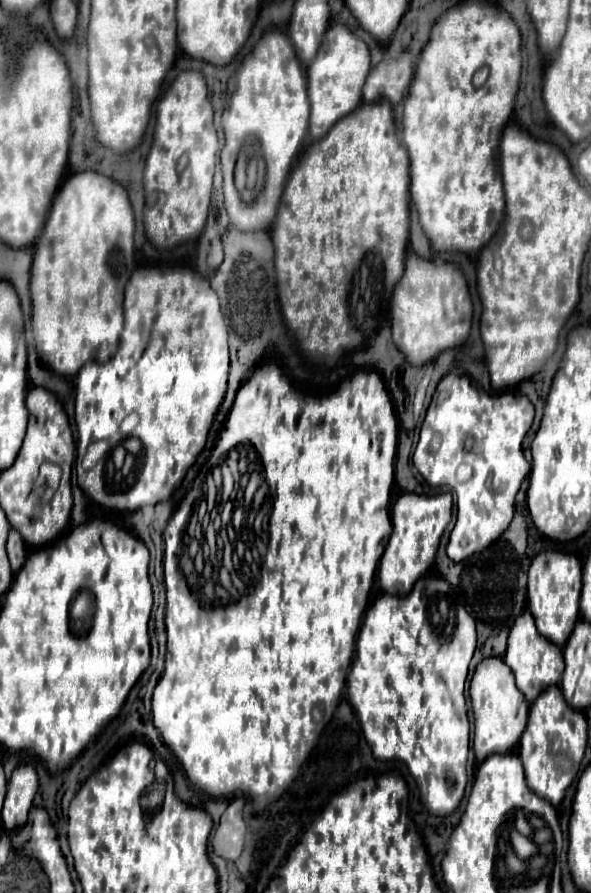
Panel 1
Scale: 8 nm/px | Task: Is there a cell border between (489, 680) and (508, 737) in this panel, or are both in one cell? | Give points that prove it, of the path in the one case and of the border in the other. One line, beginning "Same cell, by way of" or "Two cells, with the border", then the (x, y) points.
Same cell, by way of (510, 734)

